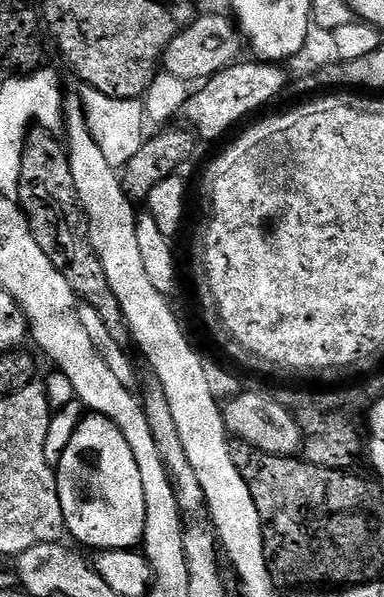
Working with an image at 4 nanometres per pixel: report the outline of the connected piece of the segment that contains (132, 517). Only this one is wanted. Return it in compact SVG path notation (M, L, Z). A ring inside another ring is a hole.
M96 415L82 416L77 430L71 435L71 443L67 443L67 451L61 453L55 466L59 503L63 507L63 519L68 536L78 541L78 546L86 545L92 551L103 549L137 549L145 535L147 519L147 502L143 500L143 479L139 476L139 463L135 463L135 455L123 439L123 431L115 427L115 423L106 417Z

